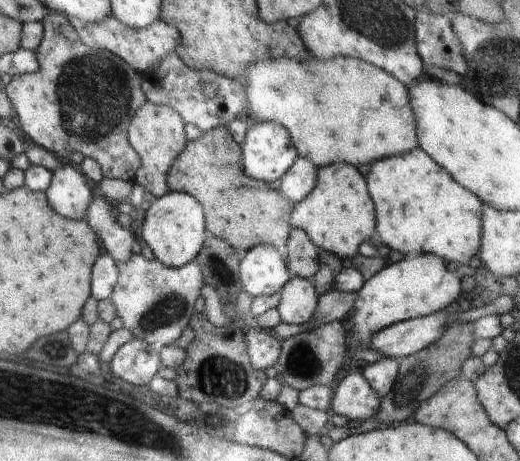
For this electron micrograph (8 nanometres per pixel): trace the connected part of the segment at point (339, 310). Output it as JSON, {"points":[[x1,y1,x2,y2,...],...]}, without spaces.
{"points":[[336,289,328,290,326,293,323,293,319,296,318,307,316,308,315,315,313,318,316,319,314,325,310,321,310,327,308,329,316,329,322,324,340,320,342,318,348,318,353,311,353,307,357,298,357,292,344,293]]}

